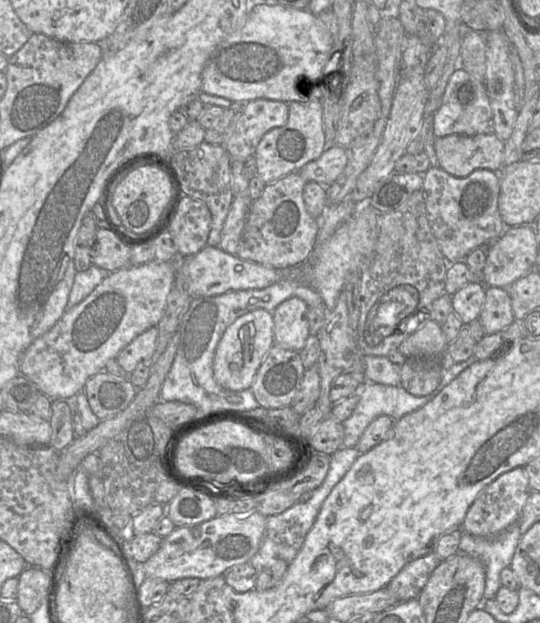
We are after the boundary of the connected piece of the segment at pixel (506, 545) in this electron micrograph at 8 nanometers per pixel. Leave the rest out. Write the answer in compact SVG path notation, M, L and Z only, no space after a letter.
M518 522L490 538L462 531L459 553L478 559L485 568L484 600L495 598L501 587L500 573L504 568L510 567L521 537Z

